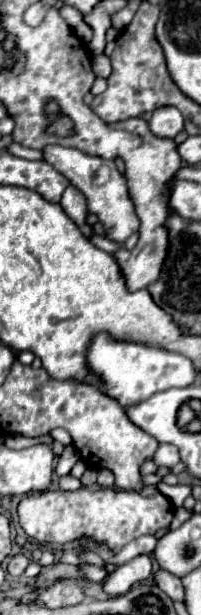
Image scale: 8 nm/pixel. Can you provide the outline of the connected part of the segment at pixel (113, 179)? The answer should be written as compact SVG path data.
M51 146L43 150L45 160L53 164L77 190L81 190L87 198L87 206L93 214L99 216L99 220L107 228L107 236L119 244L123 244L133 232L139 230L139 218L135 214L133 202L127 192L125 178L119 174L113 160L103 160L99 156L89 156L77 148L65 148L65 146Z

